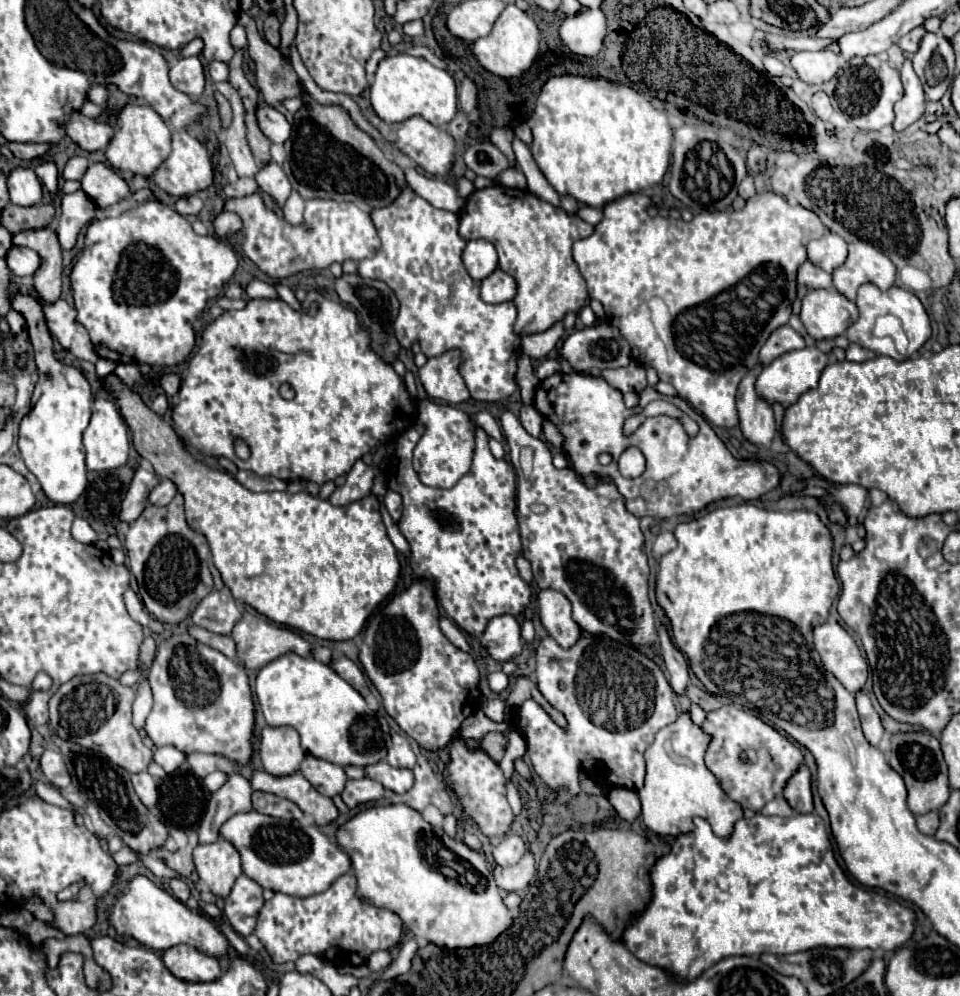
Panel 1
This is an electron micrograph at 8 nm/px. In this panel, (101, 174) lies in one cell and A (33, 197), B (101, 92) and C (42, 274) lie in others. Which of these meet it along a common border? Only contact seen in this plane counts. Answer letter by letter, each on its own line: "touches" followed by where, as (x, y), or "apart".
A: apart
B: apart
C: apart

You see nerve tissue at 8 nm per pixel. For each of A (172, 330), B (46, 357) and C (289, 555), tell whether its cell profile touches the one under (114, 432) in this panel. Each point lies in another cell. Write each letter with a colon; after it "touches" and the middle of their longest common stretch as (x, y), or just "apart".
A: apart
B: touches (82, 436)
C: touches (124, 419)

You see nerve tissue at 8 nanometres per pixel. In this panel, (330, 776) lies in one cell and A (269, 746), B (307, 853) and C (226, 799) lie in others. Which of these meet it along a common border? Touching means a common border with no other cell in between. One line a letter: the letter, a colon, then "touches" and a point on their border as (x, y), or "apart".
A: touches (302, 762)
B: apart
C: apart

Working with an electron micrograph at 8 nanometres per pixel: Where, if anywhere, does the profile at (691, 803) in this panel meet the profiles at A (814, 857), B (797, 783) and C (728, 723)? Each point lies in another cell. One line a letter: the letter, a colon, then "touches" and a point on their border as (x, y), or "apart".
A: touches (710, 827)
B: apart
C: touches (713, 773)

